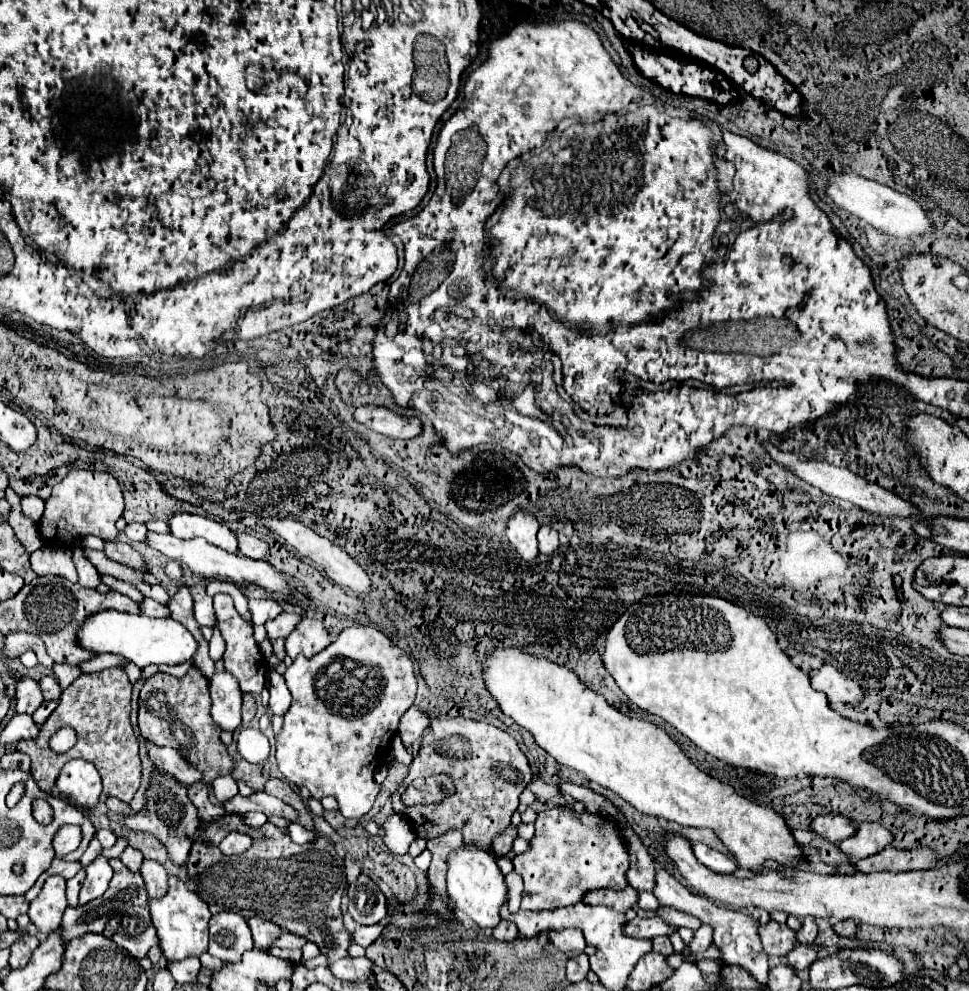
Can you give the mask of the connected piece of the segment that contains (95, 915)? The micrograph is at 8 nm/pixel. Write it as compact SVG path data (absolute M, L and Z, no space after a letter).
M111 860L109 862L111 868L113 868L113 878L109 882L109 888L105 890L105 894L89 904L83 904L83 906L75 906L75 908L67 908L65 914L63 914L63 920L61 920L61 936L65 938L65 944L73 938L79 938L87 932L97 932L101 934L101 930L105 928L105 924L109 922L109 918L113 918L123 906L127 904L139 904L139 906L147 906L147 890L145 890L145 882L141 878L139 872L131 872L129 868L125 868L121 862L117 860Z

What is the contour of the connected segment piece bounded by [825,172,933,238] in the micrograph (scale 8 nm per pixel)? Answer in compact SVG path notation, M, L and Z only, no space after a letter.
M833 172L827 180L825 194L843 210L849 210L855 214L863 224L871 224L875 228L881 228L885 234L895 236L895 238L909 238L909 236L919 236L929 230L933 230L929 218L921 210L921 206L907 198L905 194L899 194L891 190L889 186L881 186L873 180L861 178L857 174L845 174L845 172Z

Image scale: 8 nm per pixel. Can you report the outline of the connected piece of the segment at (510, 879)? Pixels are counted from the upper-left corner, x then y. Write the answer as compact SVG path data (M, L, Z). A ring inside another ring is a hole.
M507 874L505 882L507 882L507 890L509 890L509 910L517 912L519 902L521 902L521 892L523 892L521 876L519 874Z

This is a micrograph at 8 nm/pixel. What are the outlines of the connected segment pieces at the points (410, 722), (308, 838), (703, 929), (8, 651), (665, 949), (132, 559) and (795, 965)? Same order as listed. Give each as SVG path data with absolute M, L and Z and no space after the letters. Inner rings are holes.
M411 706L407 710L407 714L401 718L399 722L399 730L397 730L397 736L403 740L405 746L411 746L413 740L421 738L423 730L429 726L429 714L423 712L421 708L417 706Z
M291 824L291 826L289 826L289 836L291 836L291 840L297 842L297 844L309 844L309 842L313 842L313 840L317 838L315 832L305 830L305 828L301 828L299 824Z
M702 924L695 932L694 938L690 944L692 953L704 952L713 943L713 929L711 926Z
M17 632L17 634L7 634L5 642L3 642L3 656L7 658L19 658L25 650L33 650L39 658L39 664L51 668L53 660L47 656L45 646L41 642L41 638L37 638L37 634L25 634L25 632Z
M658 936L652 939L652 950L664 956L669 956L674 952L668 936Z
M105 542L105 548L103 548L105 556L113 562L119 562L119 564L125 564L129 568L135 568L135 570L149 570L143 562L143 558L139 556L137 550L133 550L129 544L115 544L115 542Z
M797 946L787 954L787 962L793 970L805 970L813 964L813 960L817 960L813 946Z

